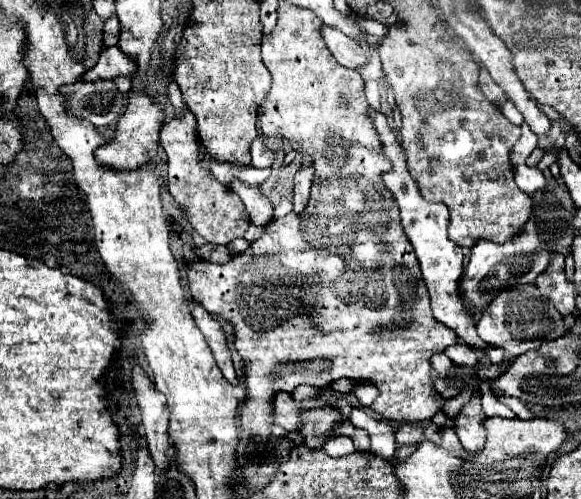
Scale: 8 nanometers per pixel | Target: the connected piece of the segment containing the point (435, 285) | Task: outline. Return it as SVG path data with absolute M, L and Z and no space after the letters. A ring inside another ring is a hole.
M371 112L373 114L373 122L375 122L375 128L381 136L381 142L383 142L383 150L385 150L385 156L393 162L393 170L383 174L383 184L391 190L391 194L395 196L395 200L399 202L399 208L401 208L401 222L403 222L403 228L405 228L405 234L409 238L409 242L413 244L415 248L415 254L417 254L417 260L421 264L421 272L423 272L423 280L427 284L427 290L429 290L429 298L431 298L431 308L433 308L433 316L435 320L439 320L441 324L449 326L451 330L457 332L457 336L471 348L477 348L477 350L489 350L491 346L487 342L483 342L479 336L477 336L477 330L475 330L475 318L473 314L467 310L467 306L463 304L463 298L459 294L459 278L463 278L463 250L449 240L447 236L447 226L449 226L449 212L447 212L447 206L443 206L441 202L435 204L435 202L427 202L421 194L419 194L419 188L415 184L415 180L411 178L409 170L407 170L407 164L405 164L405 152L403 148L399 146L393 130L389 128L385 116L381 112Z

